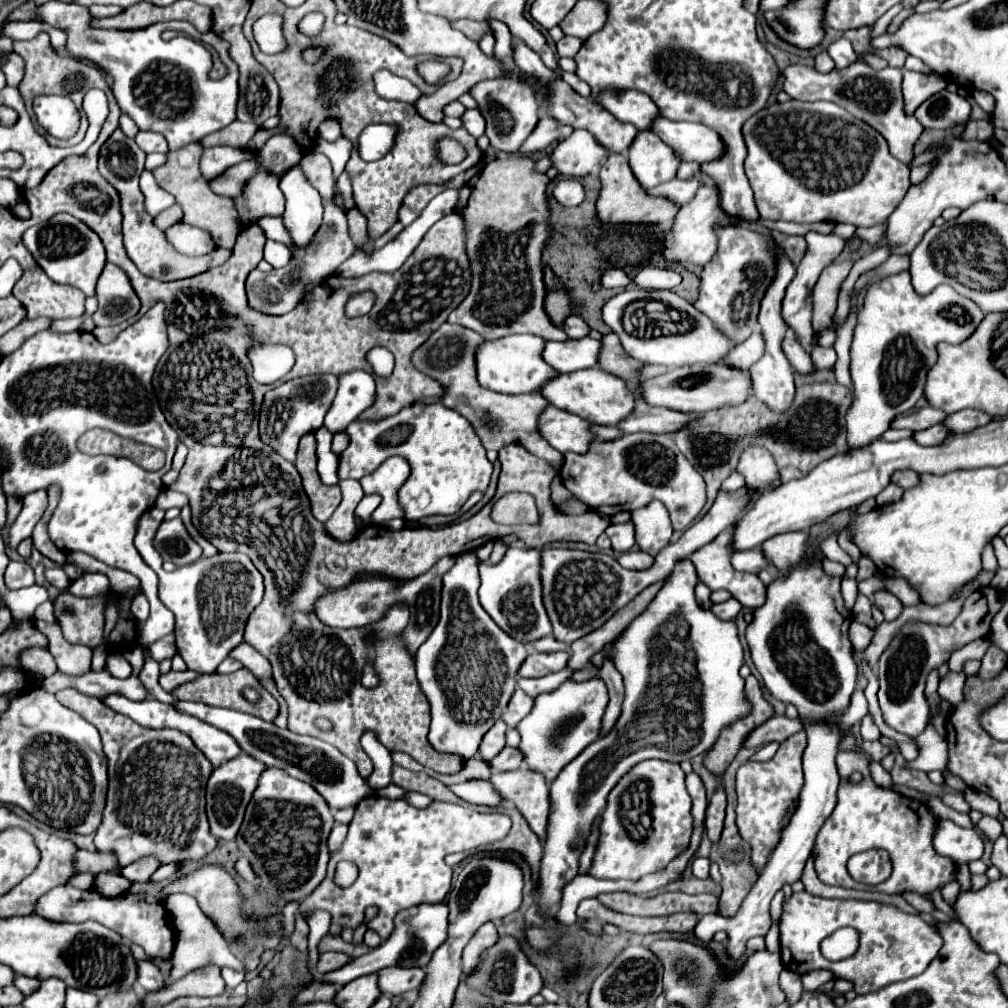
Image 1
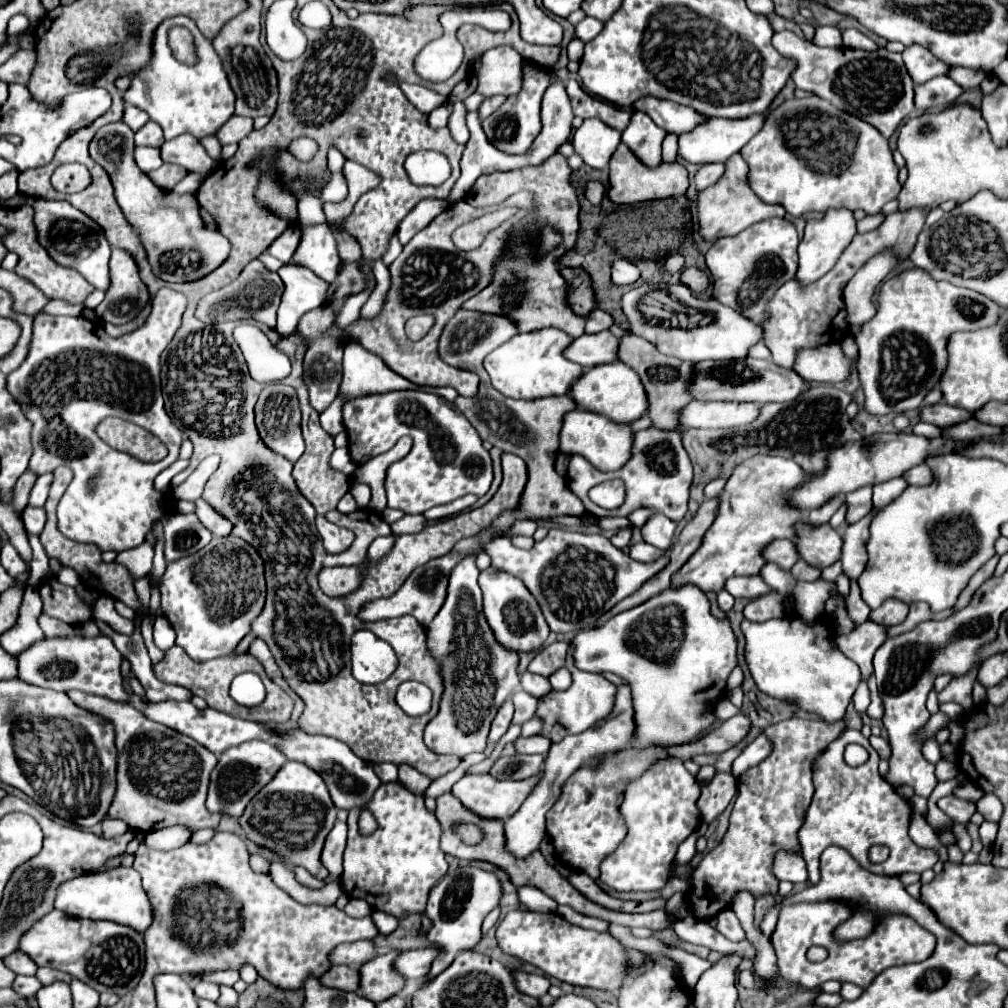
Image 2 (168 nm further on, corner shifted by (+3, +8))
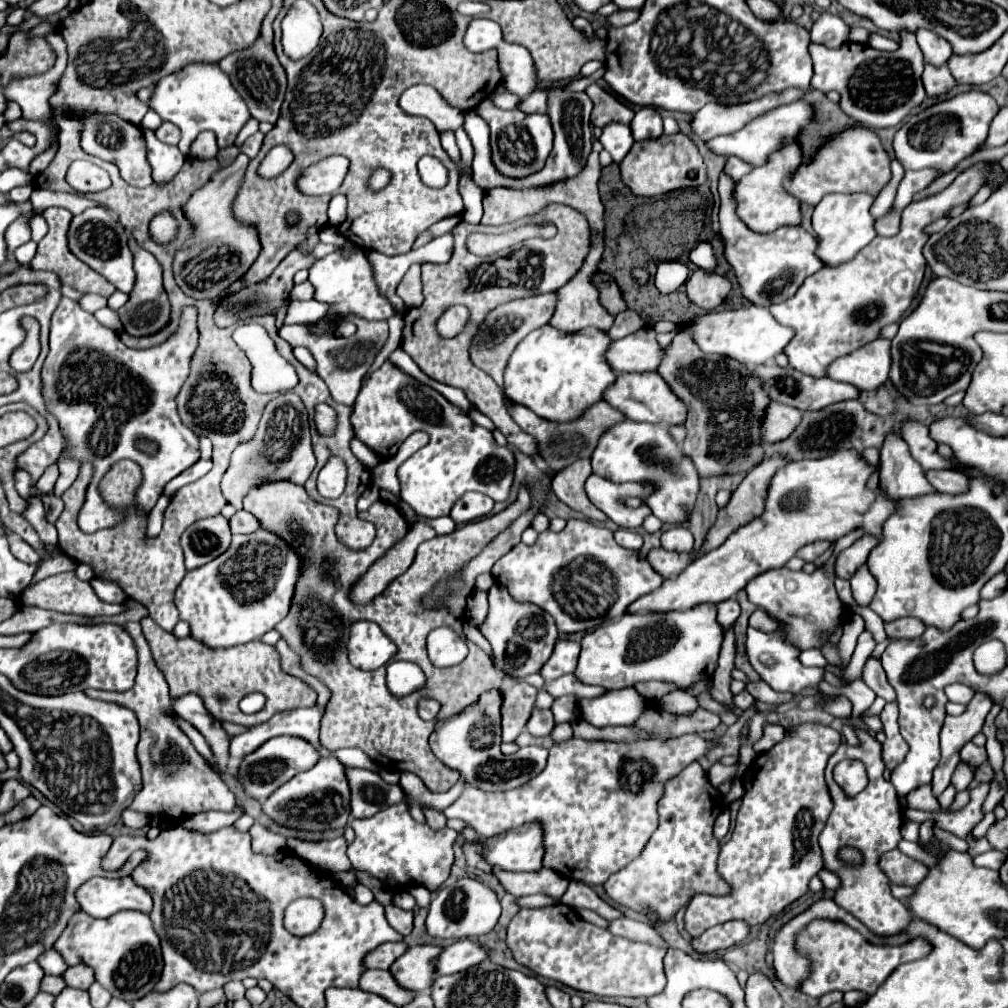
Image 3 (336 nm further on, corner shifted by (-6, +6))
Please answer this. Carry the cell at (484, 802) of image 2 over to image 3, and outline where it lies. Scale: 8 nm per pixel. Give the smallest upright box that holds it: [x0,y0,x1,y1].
[443,734,713,886]

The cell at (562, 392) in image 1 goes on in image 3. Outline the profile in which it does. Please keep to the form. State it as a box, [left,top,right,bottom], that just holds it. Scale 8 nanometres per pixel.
[605,372,687,426]

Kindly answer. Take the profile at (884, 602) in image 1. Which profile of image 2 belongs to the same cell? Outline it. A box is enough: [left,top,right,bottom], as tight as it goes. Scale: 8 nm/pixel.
[870,598,908,626]

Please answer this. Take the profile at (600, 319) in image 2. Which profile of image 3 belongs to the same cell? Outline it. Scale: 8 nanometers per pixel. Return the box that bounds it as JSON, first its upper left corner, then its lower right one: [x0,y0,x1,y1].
[609,310,645,340]

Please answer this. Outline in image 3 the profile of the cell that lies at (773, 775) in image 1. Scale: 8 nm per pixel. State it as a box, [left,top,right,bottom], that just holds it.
[685,724,841,938]

